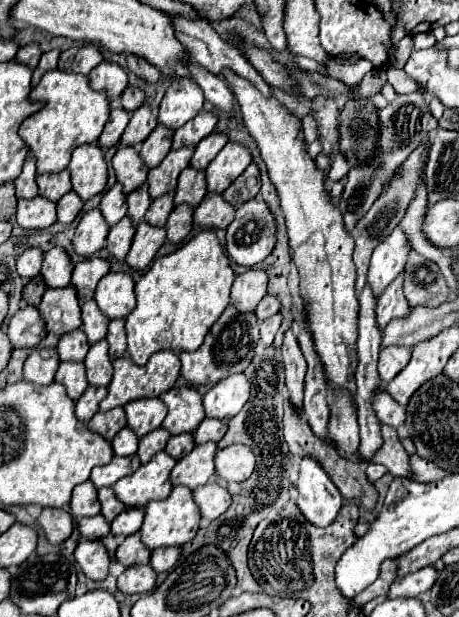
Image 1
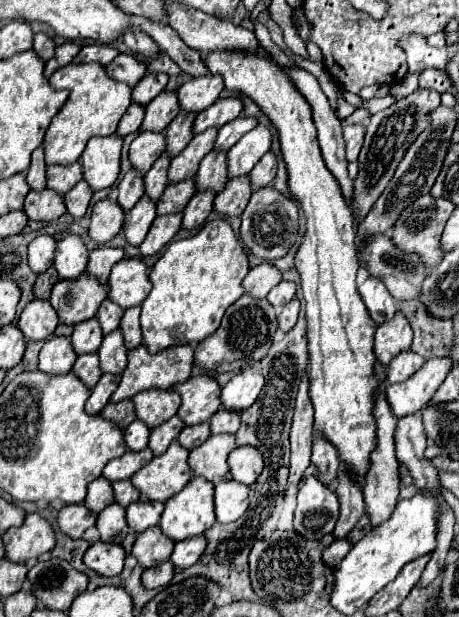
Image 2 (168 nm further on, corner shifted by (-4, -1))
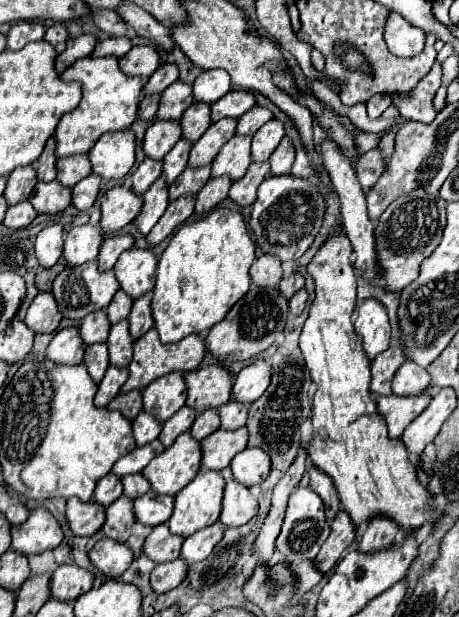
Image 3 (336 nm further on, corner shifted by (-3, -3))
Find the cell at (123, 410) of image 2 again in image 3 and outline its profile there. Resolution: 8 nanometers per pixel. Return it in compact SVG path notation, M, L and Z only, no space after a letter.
M129 391L129 393L119 393L109 405L107 409L111 411L121 411L127 419L135 419L141 409L143 409L143 401L141 401L141 391Z

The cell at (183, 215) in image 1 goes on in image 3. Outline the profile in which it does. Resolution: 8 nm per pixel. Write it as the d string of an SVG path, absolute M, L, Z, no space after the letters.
M229 175L213 177L213 179L197 193L195 213L197 213L197 215L205 215L205 213L213 211L213 209L227 197L229 187L231 187L231 177L229 177Z

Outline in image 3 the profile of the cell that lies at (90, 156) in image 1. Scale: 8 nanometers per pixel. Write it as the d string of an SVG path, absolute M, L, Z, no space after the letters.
M125 129L101 135L101 139L89 151L89 159L93 173L105 181L125 177L135 163L135 133Z

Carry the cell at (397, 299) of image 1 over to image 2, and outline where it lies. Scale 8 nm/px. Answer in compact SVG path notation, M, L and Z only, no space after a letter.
M396 311L396 317L392 321L378 325L374 353L380 359L380 363L386 367L394 355L408 349L412 343L412 335L414 331L402 311Z

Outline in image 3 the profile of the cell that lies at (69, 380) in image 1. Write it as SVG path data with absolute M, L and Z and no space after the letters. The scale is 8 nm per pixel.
M97 343L97 345L87 345L85 351L85 365L95 383L99 383L109 367L109 351L107 343Z

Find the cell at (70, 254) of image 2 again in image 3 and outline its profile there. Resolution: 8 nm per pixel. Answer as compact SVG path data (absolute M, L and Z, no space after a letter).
M87 223L81 227L73 227L65 235L65 253L63 257L67 259L69 265L83 265L87 261L97 259L99 247L103 243L103 231L99 223Z

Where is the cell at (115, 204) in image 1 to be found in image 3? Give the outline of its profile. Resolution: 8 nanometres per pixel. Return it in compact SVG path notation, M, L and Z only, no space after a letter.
M147 157L135 169L135 173L131 175L131 179L133 179L133 185L131 185L133 191L139 193L139 195L143 195L151 187L151 183L161 175L161 171L163 171L163 161L155 161L155 159Z

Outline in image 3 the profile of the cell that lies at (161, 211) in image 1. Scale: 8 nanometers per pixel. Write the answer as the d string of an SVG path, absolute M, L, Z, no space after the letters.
M211 165L205 167L187 167L179 179L175 179L175 183L171 183L169 187L169 199L175 201L179 195L197 195L203 185L211 179Z

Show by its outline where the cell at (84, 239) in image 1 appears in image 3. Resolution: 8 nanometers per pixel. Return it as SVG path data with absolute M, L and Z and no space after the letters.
M117 185L101 197L101 227L111 235L131 223L143 207L143 197L129 185Z

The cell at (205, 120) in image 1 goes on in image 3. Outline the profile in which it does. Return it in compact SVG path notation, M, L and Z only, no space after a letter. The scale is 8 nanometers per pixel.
M245 89L229 91L225 97L221 97L217 103L211 105L211 119L219 121L225 117L239 119L243 113L247 113L255 105L255 95Z

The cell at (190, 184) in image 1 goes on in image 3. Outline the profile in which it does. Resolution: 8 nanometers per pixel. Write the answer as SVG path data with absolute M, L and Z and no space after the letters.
M235 135L231 141L221 147L213 167L213 177L219 175L231 175L231 179L239 179L245 175L247 167L251 165L251 137L239 137Z

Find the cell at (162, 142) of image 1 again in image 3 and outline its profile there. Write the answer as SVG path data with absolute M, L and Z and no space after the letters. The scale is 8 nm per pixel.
M195 101L181 117L181 127L183 127L183 137L191 143L199 141L199 137L207 131L207 127L213 123L211 121L211 105Z

